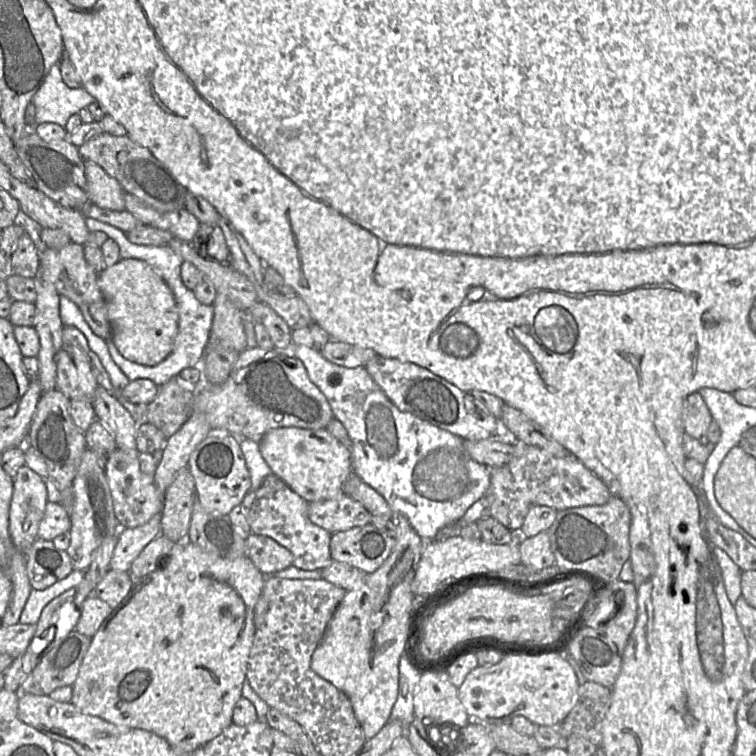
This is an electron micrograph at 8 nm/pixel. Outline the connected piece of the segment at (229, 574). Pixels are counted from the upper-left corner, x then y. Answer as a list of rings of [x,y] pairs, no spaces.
[[[189,541],[176,542],[176,544],[174,545],[169,554],[168,559],[162,562],[159,562],[159,559],[160,557],[158,558],[158,565],[165,563],[164,568],[157,569],[154,572],[149,573],[148,575],[142,578],[132,577],[132,587],[128,595],[115,608],[112,609],[111,613],[102,622],[97,632],[91,637],[91,644],[83,658],[77,678],[72,685],[72,697],[70,702],[80,712],[99,717],[107,722],[115,724],[118,727],[136,728],[153,732],[154,734],[164,738],[173,748],[173,750],[176,751],[177,753],[183,755],[190,755],[193,752],[195,752],[198,748],[202,747],[203,745],[207,744],[209,741],[217,737],[233,723],[232,722],[233,709],[237,701],[242,697],[242,688],[244,680],[247,676],[248,658],[250,650],[253,645],[254,635],[257,629],[254,624],[254,609],[259,597],[262,595],[265,575],[262,574],[262,572],[255,566],[255,564],[250,560],[250,558],[247,555],[235,559],[226,559],[214,553],[207,552],[203,550],[201,547]]]

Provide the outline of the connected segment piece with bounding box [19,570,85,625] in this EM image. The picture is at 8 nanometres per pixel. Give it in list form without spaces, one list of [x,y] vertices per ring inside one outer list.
[[[72,570],[67,577],[57,581],[45,590],[32,589],[21,612],[19,623],[35,625],[44,607],[57,596],[78,585],[84,579],[84,574],[83,571]]]

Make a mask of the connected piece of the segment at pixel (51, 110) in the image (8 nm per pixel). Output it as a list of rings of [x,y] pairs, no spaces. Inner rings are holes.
[[[60,64],[52,66],[31,100],[36,108],[36,125],[53,122],[62,127],[65,127],[70,116],[95,101],[84,87],[70,88],[64,83]]]

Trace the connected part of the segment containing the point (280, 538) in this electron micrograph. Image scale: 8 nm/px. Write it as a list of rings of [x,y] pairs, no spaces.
[[[274,474],[267,476],[257,490],[250,490],[241,503],[241,506],[245,509],[251,533],[270,537],[287,548],[293,554],[293,565],[295,567],[306,571],[323,570],[333,561],[330,555],[332,534],[310,521],[308,505],[309,502],[291,490]]]

